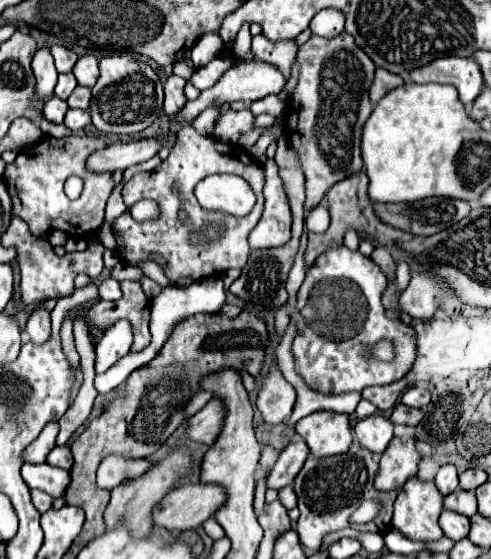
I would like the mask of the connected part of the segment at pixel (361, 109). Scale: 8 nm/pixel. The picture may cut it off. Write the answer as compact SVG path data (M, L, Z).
M347 32L327 40L311 36L297 52L301 78L293 92L291 110L299 110L299 158L305 174L307 200L305 208L315 208L323 194L343 176L359 172L361 160L361 132L363 124L373 112L369 102L369 86L373 82L375 64L365 52L355 48Z

